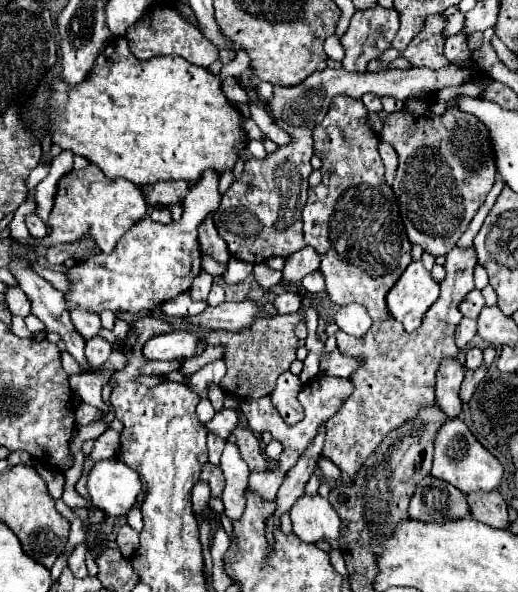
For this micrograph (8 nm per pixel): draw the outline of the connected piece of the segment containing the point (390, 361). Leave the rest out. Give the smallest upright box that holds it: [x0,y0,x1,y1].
[324,247,476,477]

